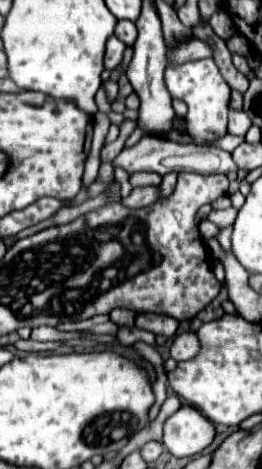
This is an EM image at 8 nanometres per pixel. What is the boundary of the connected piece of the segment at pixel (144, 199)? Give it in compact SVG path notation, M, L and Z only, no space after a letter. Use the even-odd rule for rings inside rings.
M147 186L147 188L133 188L133 192L127 198L123 198L121 204L129 208L145 208L157 200L159 200L157 186Z

